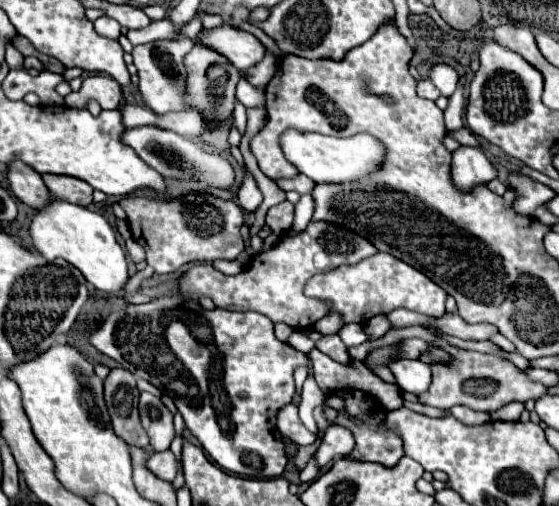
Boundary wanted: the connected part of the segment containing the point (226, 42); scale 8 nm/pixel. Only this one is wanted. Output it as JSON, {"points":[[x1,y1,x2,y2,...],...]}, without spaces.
{"points":[[216,27,214,33,200,33,198,39,202,39,202,43,212,47,214,51,226,55,240,71,254,67,266,55,266,47,262,45,262,41,242,29]]}

